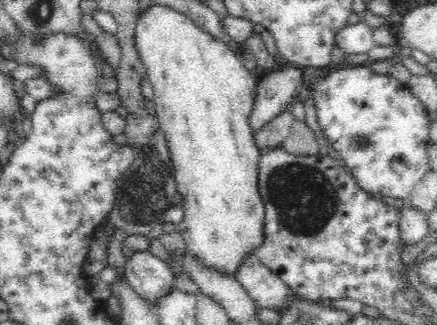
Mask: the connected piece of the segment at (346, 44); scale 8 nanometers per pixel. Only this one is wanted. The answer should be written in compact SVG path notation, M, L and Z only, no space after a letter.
M365 21L345 24L335 36L336 45L345 54L363 54L374 47L373 28Z

